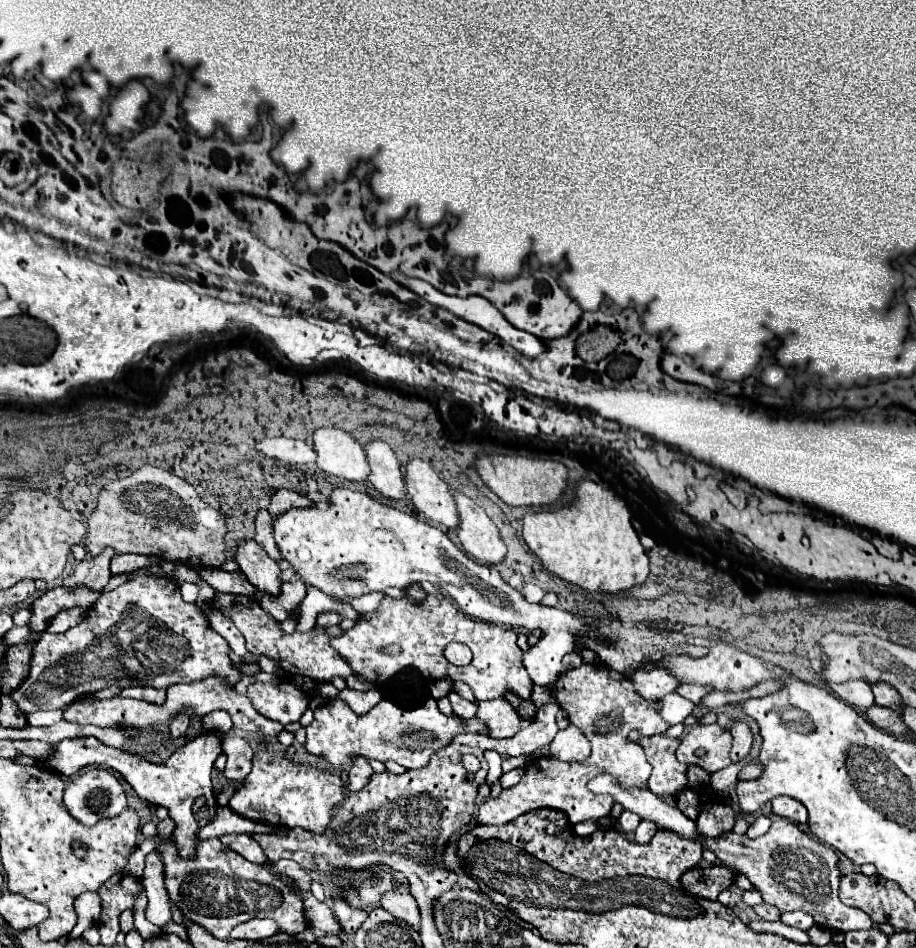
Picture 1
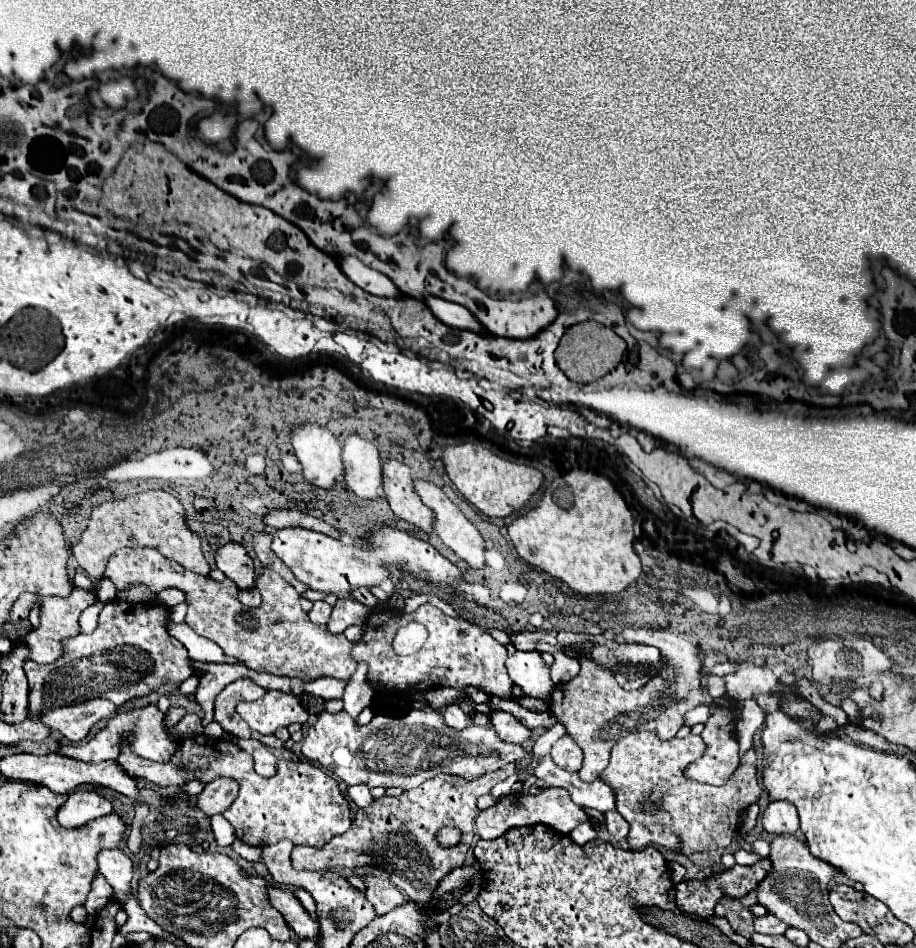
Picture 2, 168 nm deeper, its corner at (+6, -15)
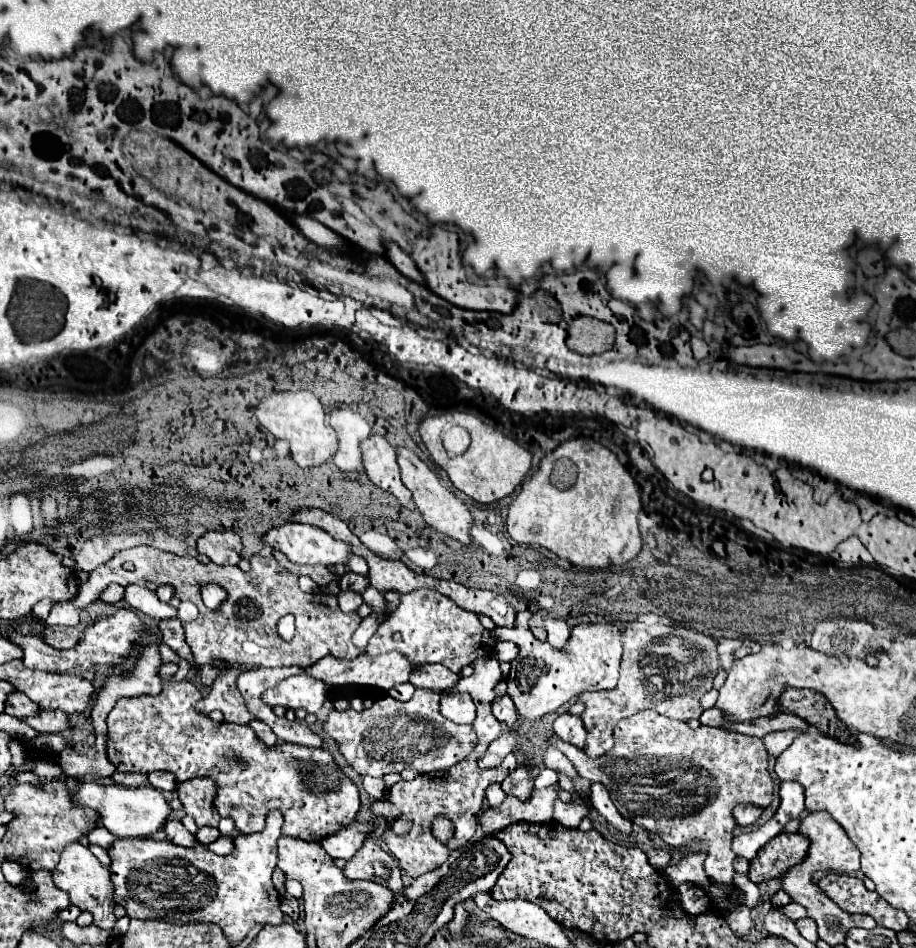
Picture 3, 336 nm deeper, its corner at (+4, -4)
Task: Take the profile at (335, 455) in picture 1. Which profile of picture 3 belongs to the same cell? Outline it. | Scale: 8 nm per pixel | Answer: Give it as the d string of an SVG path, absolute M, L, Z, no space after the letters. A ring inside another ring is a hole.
M304 390L298 392L278 392L260 402L256 416L264 428L268 428L276 438L286 438L290 442L292 458L300 468L322 466L334 456L334 448L338 448L338 436L334 428L330 428L326 420L326 412L322 402Z

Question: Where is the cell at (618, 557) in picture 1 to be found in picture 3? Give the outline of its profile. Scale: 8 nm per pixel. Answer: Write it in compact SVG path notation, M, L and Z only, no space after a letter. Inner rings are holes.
M576 438L560 444L552 454L548 454L540 462L538 472L528 482L524 482L520 494L508 506L506 528L518 544L542 546L558 558L564 558L580 568L606 570L610 566L622 566L640 554L642 540L636 520L640 508L638 486L630 472L618 462L618 458L594 440Z

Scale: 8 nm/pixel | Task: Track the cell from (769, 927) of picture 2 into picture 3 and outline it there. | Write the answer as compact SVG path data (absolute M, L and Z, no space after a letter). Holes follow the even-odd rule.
M788 904L788 906L782 906L782 914L788 916L790 920L800 920L806 916L806 910L800 906L800 904Z

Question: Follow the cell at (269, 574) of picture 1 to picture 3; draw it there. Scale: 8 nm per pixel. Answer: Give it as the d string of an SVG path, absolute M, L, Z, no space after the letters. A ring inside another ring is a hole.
M210 530L198 540L198 552L206 554L214 564L238 564L242 540L236 530Z

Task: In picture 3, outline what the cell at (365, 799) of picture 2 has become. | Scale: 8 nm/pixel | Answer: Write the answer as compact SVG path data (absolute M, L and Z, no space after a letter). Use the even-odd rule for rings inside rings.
M362 776L362 786L364 786L364 790L366 790L372 798L384 798L384 794L386 794L386 784L384 784L382 778Z

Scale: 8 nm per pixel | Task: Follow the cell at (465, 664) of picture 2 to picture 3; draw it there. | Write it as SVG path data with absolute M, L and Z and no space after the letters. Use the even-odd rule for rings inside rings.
M420 588L410 593L401 595L401 601L394 612L386 615L376 634L370 638L368 644L368 654L378 656L386 652L400 652L406 656L406 660L414 666L420 668L424 664L442 664L450 668L452 672L460 674L464 666L470 666L474 660L482 656L492 656L496 638L482 628L478 616L474 612L468 612L460 606L456 606L450 598L428 590ZM394 630L400 632L400 640L392 640Z

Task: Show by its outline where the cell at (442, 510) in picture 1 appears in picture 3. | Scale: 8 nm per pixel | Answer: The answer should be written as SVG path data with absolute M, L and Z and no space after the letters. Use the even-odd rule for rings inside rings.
M372 436L362 442L362 456L364 456L364 470L368 478L394 494L402 506L408 506L412 502L410 490L402 484L398 464L396 464L396 448L390 446L390 442L382 436Z

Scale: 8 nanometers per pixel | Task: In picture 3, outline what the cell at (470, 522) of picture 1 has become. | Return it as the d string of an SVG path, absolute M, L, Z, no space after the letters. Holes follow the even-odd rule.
M400 448L398 450L398 466L402 472L402 482L406 484L406 488L412 492L414 496L414 504L420 510L420 514L424 516L424 520L436 528L438 532L462 542L462 544L472 544L472 536L470 536L470 528L474 526L472 514L466 508L466 504L462 504L448 488L444 488L440 484L440 480L436 478L436 474L410 450Z

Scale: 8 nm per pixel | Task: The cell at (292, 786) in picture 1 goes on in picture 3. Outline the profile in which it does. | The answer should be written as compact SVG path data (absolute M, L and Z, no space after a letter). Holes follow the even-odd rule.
M162 664L160 678L162 678L162 692L158 696L142 696L142 698L122 698L116 702L114 710L108 714L108 758L120 772L140 772L150 774L154 770L172 772L178 782L192 780L194 776L208 776L218 782L218 796L214 800L216 810L222 816L234 818L236 828L242 834L260 832L266 826L266 818L270 810L280 810L284 816L282 834L300 838L306 842L322 840L340 828L348 826L358 808L360 796L358 788L344 776L340 766L334 758L322 748L306 748L296 744L278 742L276 746L266 746L262 740L256 738L250 726L214 722L204 714L194 710L196 702L202 698L198 688L192 682L168 682L168 678L178 670L176 664ZM318 766L318 778L310 778L310 768Z

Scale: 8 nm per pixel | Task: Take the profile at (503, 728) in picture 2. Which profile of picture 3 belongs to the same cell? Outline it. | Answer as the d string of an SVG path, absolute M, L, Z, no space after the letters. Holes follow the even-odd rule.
M530 610L516 614L514 628L496 628L494 636L502 640L512 640L518 644L520 654L510 664L514 676L508 678L508 694L518 710L522 722L538 722L542 716L558 710L568 700L576 698L586 690L608 690L616 686L618 680L618 666L622 656L622 642L620 642L620 626L608 622L594 622L594 624L578 624L576 632L572 634L572 642L566 644L566 650L556 650L548 642L540 642L530 632L528 620L532 618Z

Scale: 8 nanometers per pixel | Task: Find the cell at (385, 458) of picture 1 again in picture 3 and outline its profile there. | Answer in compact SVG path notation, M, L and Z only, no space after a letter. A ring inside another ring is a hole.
M352 410L330 412L330 424L338 434L340 446L334 454L334 464L344 472L362 472L362 452L360 442L372 436L368 422Z

